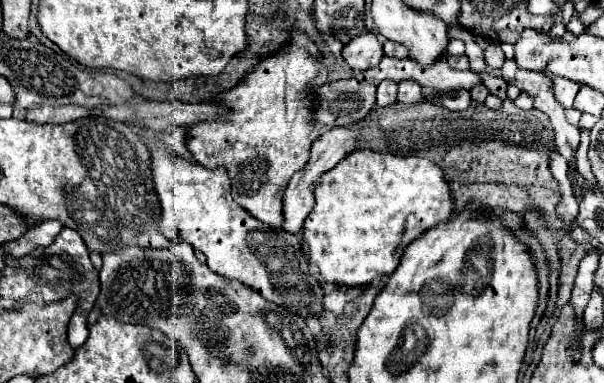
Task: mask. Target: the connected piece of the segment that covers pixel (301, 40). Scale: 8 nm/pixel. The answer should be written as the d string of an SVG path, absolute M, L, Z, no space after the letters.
M295 29L289 47L261 59L243 83L219 95L217 101L231 105L233 113L217 121L193 125L187 139L189 151L199 165L207 169L225 167L231 175L233 199L253 213L255 219L271 227L283 225L283 193L287 189L287 181L293 173L303 169L309 157L313 143L309 137L313 127L309 83L315 79L321 61L323 57L315 43Z

